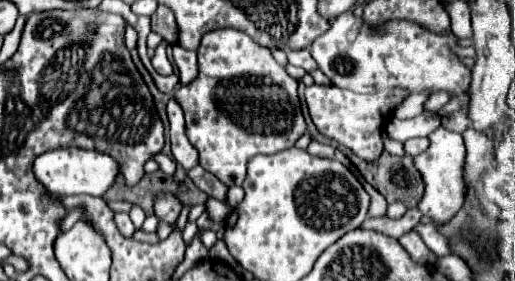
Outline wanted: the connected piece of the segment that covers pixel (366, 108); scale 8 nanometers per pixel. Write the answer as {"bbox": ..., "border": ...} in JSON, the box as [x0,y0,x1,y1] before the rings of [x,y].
{"bbox":[306,84,406,160],"border":[[[314,84],[314,86],[306,88],[308,110],[310,110],[310,116],[312,116],[314,124],[318,126],[318,130],[322,134],[334,138],[336,142],[344,144],[346,148],[354,150],[364,160],[376,160],[382,154],[382,140],[380,140],[378,132],[386,124],[386,114],[390,116],[392,110],[404,100],[404,96],[406,96],[404,90],[398,90],[392,96],[386,96],[386,94],[362,96],[362,94],[340,90],[336,86],[326,88],[326,86]]]}

